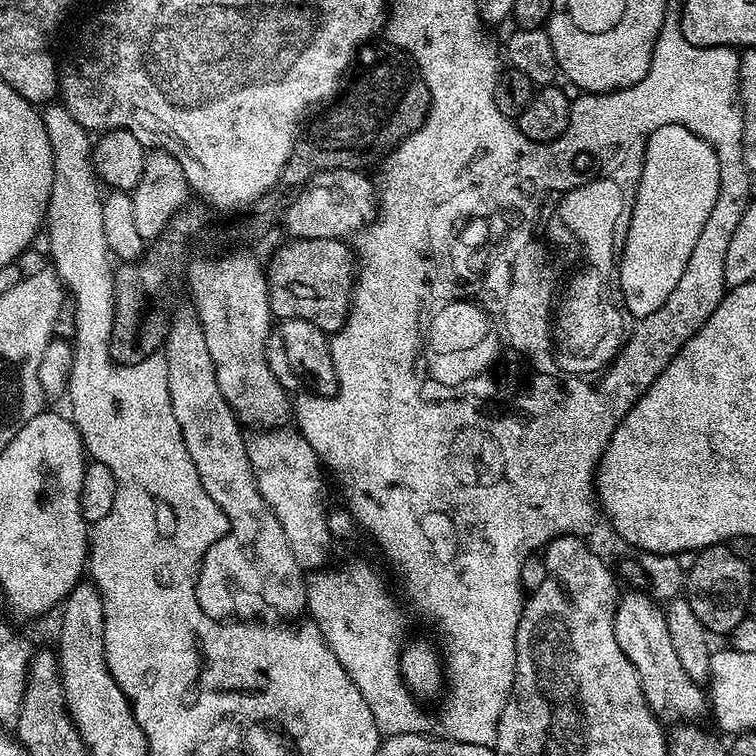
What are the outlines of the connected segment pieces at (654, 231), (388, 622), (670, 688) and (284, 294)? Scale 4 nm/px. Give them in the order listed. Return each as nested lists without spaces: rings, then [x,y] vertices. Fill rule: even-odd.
[[[669,121],[650,135],[638,139],[642,140],[642,186],[636,188],[640,192],[636,198],[636,216],[630,222],[628,216],[624,216],[622,232],[618,230],[618,236],[616,232],[610,234],[610,262],[616,266],[618,282],[618,290],[614,290],[616,304],[630,308],[634,320],[656,316],[670,304],[672,286],[690,266],[690,258],[693,258],[694,248],[702,238],[706,220],[711,217],[714,202],[718,202],[720,185],[718,154],[707,140],[694,134],[694,130],[683,121]]]
[[[352,564],[348,569],[332,567],[307,573],[306,612],[312,615],[311,623],[318,626],[334,658],[342,662],[354,686],[358,686],[358,694],[366,698],[381,737],[427,733],[428,716],[416,705],[417,697],[408,691],[400,677],[400,650],[406,640],[403,614],[388,597],[383,582],[366,565]]]
[[[624,590],[619,593],[618,599],[616,601],[616,617],[614,618],[614,628],[615,634],[618,638],[618,644],[622,646],[622,650],[626,654],[626,658],[630,658],[630,662],[634,666],[634,670],[638,670],[638,678],[642,682],[642,694],[646,698],[646,702],[650,706],[650,710],[654,715],[656,715],[656,719],[661,722],[667,722],[671,716],[680,716],[676,718],[683,718],[685,721],[688,722],[700,722],[703,721],[703,716],[706,717],[709,715],[710,712],[710,696],[707,691],[704,692],[701,685],[695,680],[694,678],[690,678],[690,674],[686,674],[685,667],[682,666],[681,659],[678,658],[677,651],[674,650],[674,642],[670,642],[670,630],[666,626],[666,618],[664,617],[665,609],[661,607],[657,601],[653,600],[651,595],[647,591],[633,591],[633,590]]]
[[[292,238],[287,241],[272,256],[272,261],[266,264],[268,278],[268,301],[273,317],[281,320],[305,320],[314,322],[314,326],[320,328],[321,333],[335,334],[344,326],[344,320],[348,316],[348,310],[352,307],[352,285],[356,282],[358,261],[353,249],[348,248],[343,239],[331,240],[330,238],[310,238],[302,240]]]

